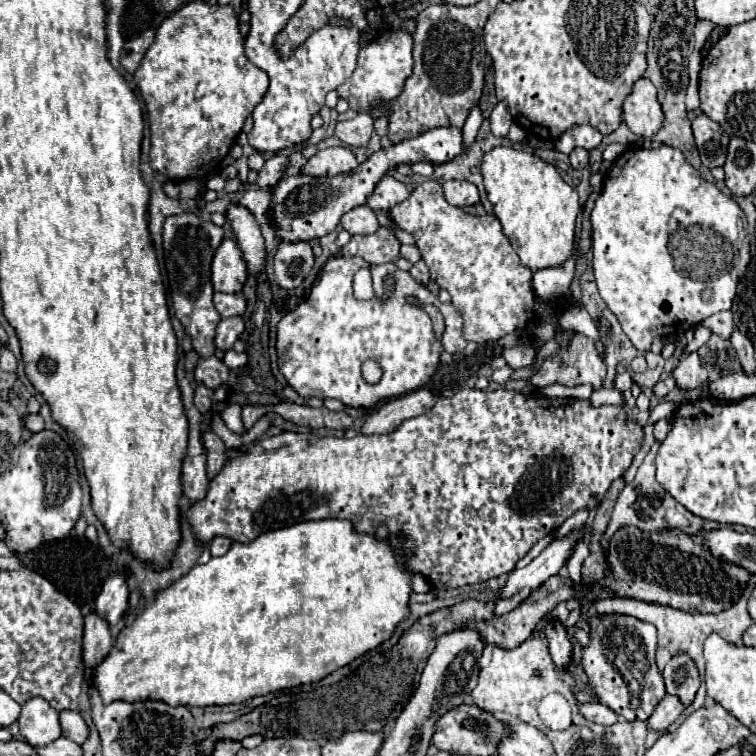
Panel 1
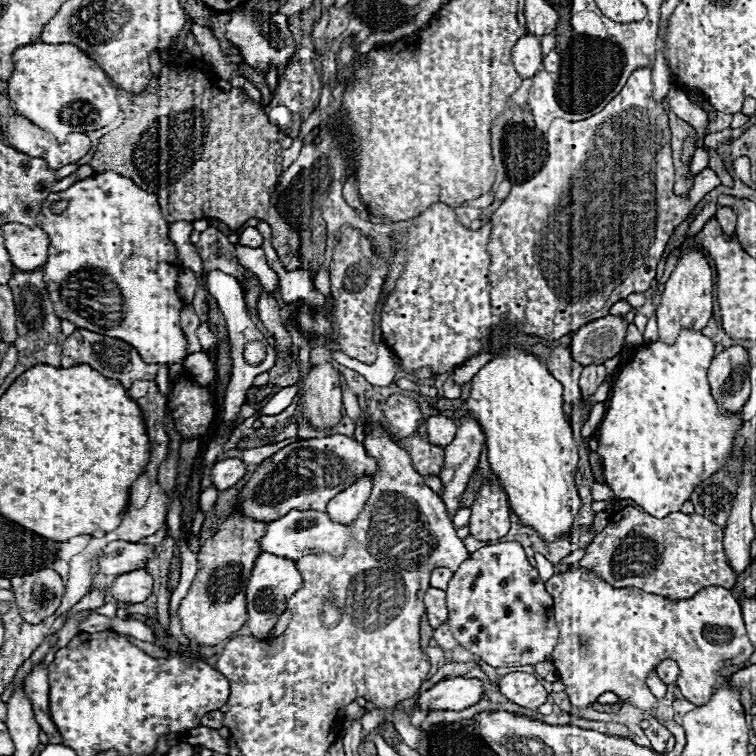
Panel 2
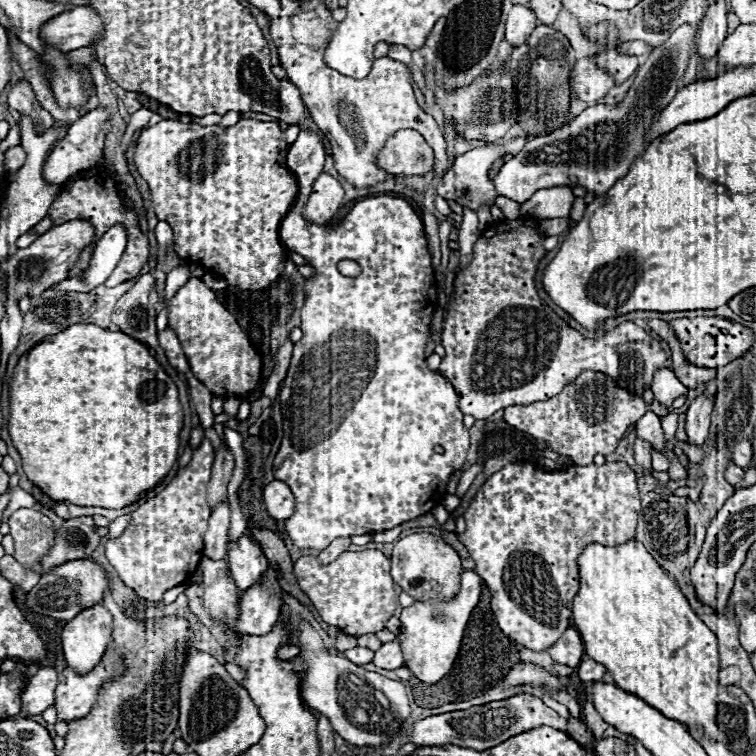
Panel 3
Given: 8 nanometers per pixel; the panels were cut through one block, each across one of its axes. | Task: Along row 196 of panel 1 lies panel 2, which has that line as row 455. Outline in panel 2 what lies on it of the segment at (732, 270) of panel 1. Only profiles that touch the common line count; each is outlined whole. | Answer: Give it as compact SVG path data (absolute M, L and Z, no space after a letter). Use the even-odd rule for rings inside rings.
M682 328L674 344L658 340L636 348L630 362L618 372L610 398L606 400L604 418L596 428L596 454L600 456L602 474L618 500L634 500L644 512L664 518L670 512L678 512L700 482L726 466L742 420L740 412L722 412L710 392L706 372L712 358L714 342L700 330Z

